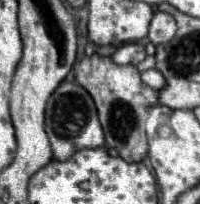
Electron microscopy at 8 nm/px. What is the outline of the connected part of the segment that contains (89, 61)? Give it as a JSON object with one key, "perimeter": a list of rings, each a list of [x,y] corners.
{"perimeter":[[[100,54],[84,56],[80,62],[76,62],[74,78],[90,92],[96,102],[100,124],[106,136],[106,146],[118,150],[118,154],[128,162],[142,162],[148,152],[144,122],[148,118],[148,110],[158,102],[158,92],[154,88],[148,88],[140,80],[136,66],[118,66],[110,58]]]}

